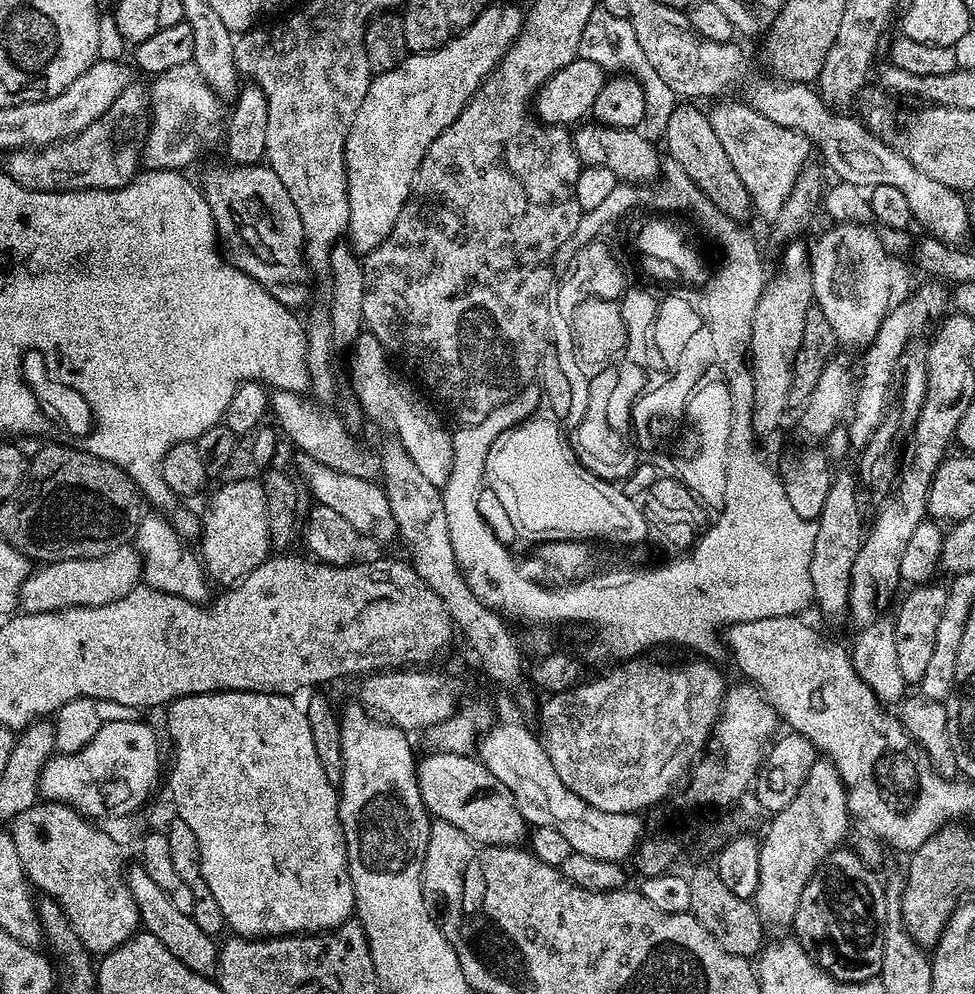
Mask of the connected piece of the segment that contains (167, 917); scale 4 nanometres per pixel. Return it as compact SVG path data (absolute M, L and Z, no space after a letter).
M139 862L133 864L133 868L131 865L127 869L126 879L140 910L143 931L158 938L158 942L162 942L166 950L170 950L170 954L178 958L178 962L182 962L199 976L211 977L217 971L220 962L217 937L206 934L206 930L201 930L198 922L194 922L189 913L175 908L172 905L172 899L162 890L162 886L158 886L158 882L154 882L154 878L146 874L143 864Z

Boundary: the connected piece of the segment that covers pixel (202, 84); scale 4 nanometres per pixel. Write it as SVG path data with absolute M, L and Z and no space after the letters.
M193 63L174 66L174 70L166 70L155 77L150 87L150 123L148 136L144 140L142 160L149 169L171 168L173 170L188 170L188 167L203 154L207 148L221 143L226 132L226 112L220 109L222 100L216 95L211 86L207 84Z

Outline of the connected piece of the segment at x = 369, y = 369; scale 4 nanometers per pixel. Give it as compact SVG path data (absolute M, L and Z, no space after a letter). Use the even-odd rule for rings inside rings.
M361 334L354 345L356 361L352 364L352 388L356 391L355 399L362 409L363 415L380 424L388 423L391 434L406 451L415 465L430 482L443 486L451 476L454 450L452 449L453 433L448 432L444 420L411 388L400 381L398 373L392 369L393 361L389 353L371 334Z

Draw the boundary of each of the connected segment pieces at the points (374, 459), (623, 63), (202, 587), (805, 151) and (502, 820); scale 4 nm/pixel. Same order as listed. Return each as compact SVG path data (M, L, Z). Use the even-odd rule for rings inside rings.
M275 389L270 396L270 410L276 416L279 429L285 432L300 448L309 452L317 464L325 464L342 474L352 474L363 480L375 481L381 475L381 457L374 451L359 452L352 441L349 425L339 416L321 415L314 407L306 406L296 392Z
M598 4L582 30L578 58L594 62L606 72L625 72L638 80L645 94L645 113L637 131L651 144L659 145L664 139L667 123L670 122L670 115L677 106L678 98L659 77L658 70L650 65L649 58L639 45L632 21L627 17L614 15L607 5Z
M145 519L136 531L135 545L142 557L142 580L149 588L157 588L166 594L180 596L195 604L204 604L209 599L209 577L201 557L188 552L185 541L171 523Z
M748 102L720 104L708 112L708 117L710 126L714 126L714 135L721 140L738 178L742 178L742 186L746 186L750 194L755 215L768 222L775 222L786 200L790 198L800 172L809 163L808 155L814 152L812 141L797 128L770 122L770 118L766 118Z
M441 750L433 756L426 757L425 760L423 757L416 770L416 781L420 784L420 793L429 813L437 820L445 820L458 826L458 830L465 832L476 843L494 848L506 848L519 845L523 836L525 839L526 821L516 805L515 798L512 797L512 792L502 782L498 782L498 778L490 774L487 764L475 755Z

